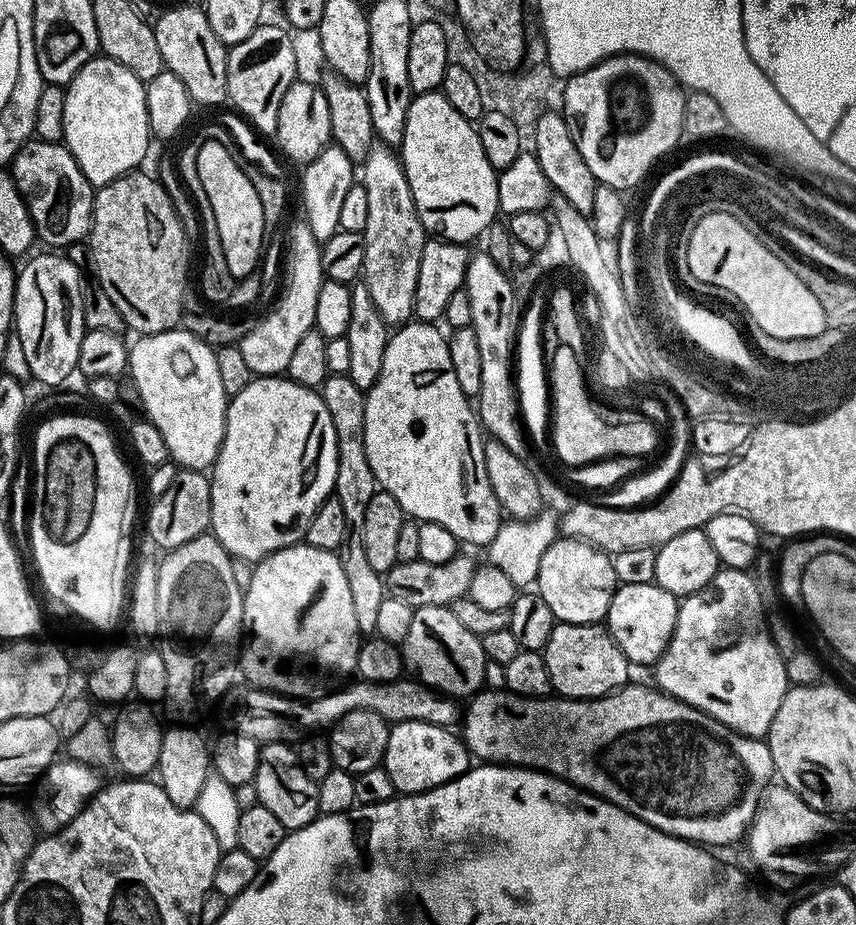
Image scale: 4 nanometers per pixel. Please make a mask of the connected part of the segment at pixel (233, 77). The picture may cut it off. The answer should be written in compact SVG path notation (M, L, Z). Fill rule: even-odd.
M261 26L228 54L228 81L232 87L231 103L237 104L262 131L275 133L286 90L298 79L296 44L280 26Z

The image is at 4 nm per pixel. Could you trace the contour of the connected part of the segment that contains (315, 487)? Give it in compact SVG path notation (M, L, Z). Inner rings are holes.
M287 375L256 376L242 390L242 394L231 397L228 401L228 416L224 419L224 441L220 452L216 455L216 463L210 469L212 482L212 523L211 535L227 550L228 555L238 560L259 562L265 556L274 554L278 550L288 548L292 544L299 544L304 540L306 530L310 526L310 518L322 506L322 502L333 495L336 486L336 471L338 470L338 450L336 449L336 435L334 422L330 422L330 410L326 410L326 402L322 402L319 391L315 388L298 386L298 382L288 379Z

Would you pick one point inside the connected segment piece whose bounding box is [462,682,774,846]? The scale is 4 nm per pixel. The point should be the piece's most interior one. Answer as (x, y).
(679, 770)

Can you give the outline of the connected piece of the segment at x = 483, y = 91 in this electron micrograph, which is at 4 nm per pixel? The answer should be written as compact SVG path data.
M455 23L448 31L449 44L452 47L453 61L463 62L466 70L474 78L478 86L478 98L481 105L487 111L497 112L514 125L514 134L518 134L518 146L521 152L535 153L538 146L538 134L545 121L551 118L560 118L564 114L564 86L559 80L555 80L547 67L529 66L522 72L499 72L492 68L486 61L479 58L468 58L469 49L472 48L472 40L463 24Z

